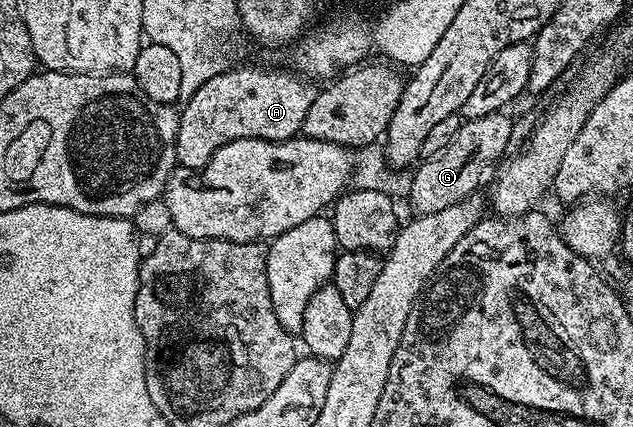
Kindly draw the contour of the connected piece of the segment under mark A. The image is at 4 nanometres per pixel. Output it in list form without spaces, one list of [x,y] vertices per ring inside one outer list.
[[[246,65],[243,69],[227,68],[226,72],[208,79],[192,99],[184,102],[178,114],[178,165],[202,169],[218,148],[233,140],[251,137],[283,142],[299,136],[304,115],[308,115],[308,107],[312,107],[319,86],[294,73],[286,69],[257,69],[254,65]]]

